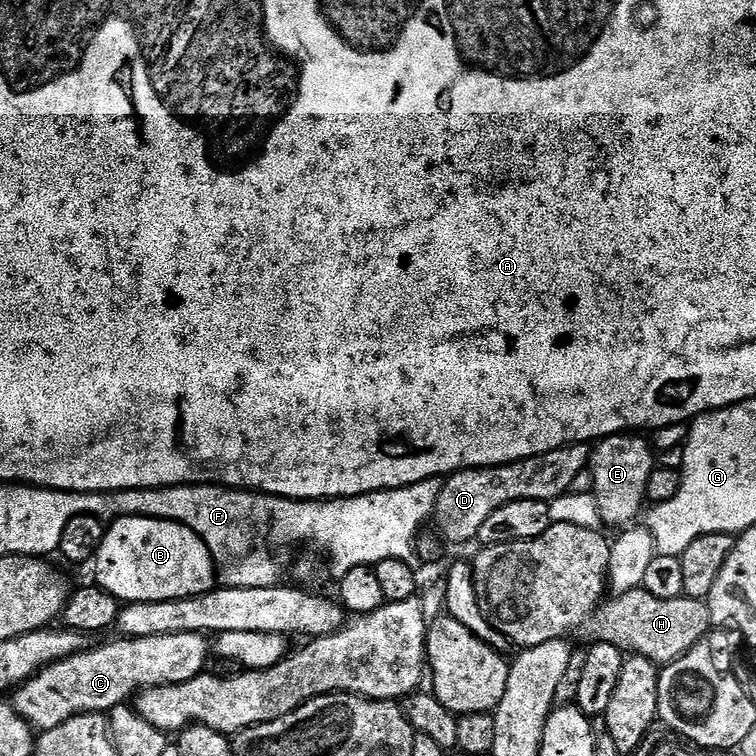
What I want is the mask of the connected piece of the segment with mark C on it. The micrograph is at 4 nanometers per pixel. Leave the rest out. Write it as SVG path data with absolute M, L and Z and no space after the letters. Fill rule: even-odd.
M170 632L152 636L120 636L98 646L85 647L53 660L48 665L37 669L30 677L21 681L10 696L10 703L21 719L26 721L37 733L52 730L61 722L74 715L102 714L104 710L115 709L132 690L133 692L156 688L165 684L183 684L185 680L201 675L205 671L204 659L210 656L207 640L198 632Z

